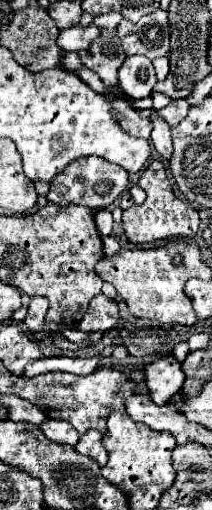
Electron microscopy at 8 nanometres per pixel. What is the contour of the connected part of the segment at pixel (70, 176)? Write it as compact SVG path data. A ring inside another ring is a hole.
M86 156L68 164L68 168L64 168L64 172L60 172L60 176L56 176L56 180L50 182L48 200L58 206L80 204L96 210L110 206L126 190L126 186L128 186L128 172L124 172L124 168L116 164L108 164L98 156Z

